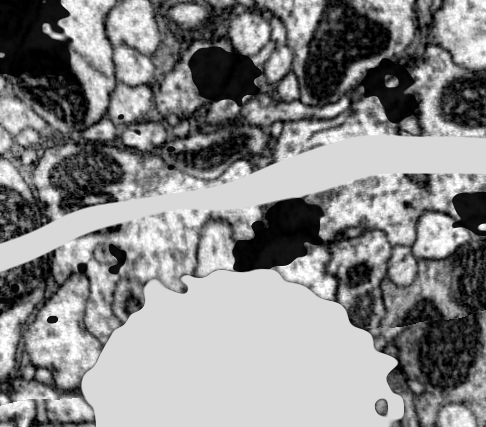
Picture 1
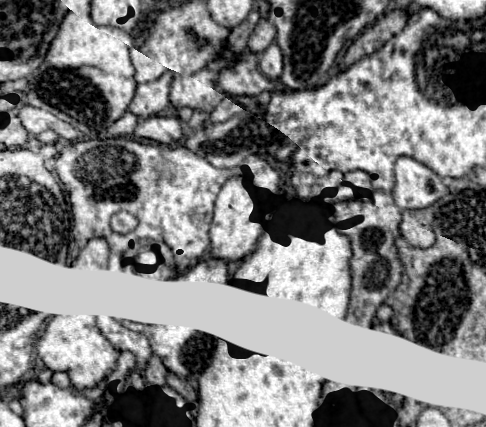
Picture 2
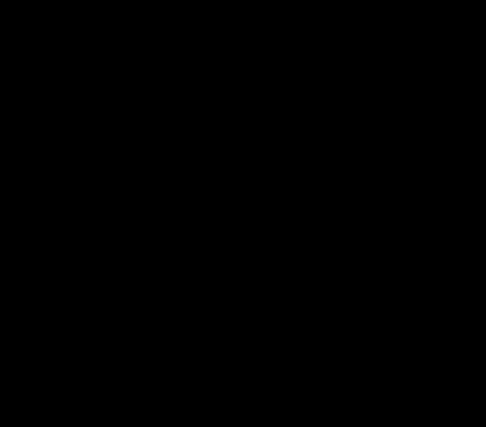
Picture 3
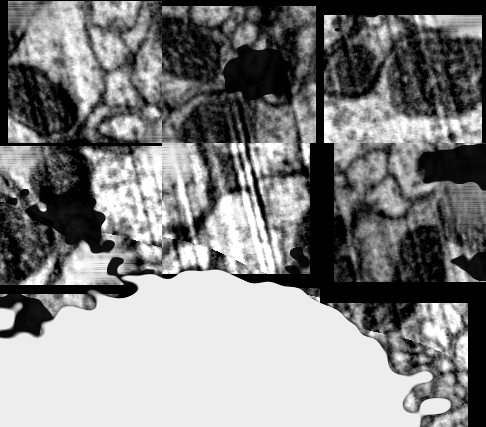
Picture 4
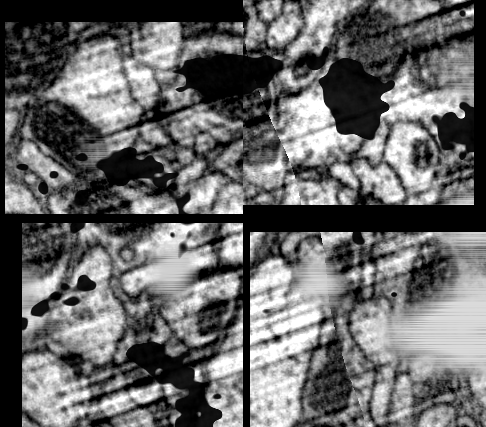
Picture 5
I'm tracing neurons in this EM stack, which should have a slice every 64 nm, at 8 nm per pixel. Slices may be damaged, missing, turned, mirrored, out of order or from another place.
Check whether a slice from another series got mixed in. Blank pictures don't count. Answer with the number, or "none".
none

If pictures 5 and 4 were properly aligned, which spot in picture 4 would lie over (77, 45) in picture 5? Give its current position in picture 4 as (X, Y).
(39, 11)

